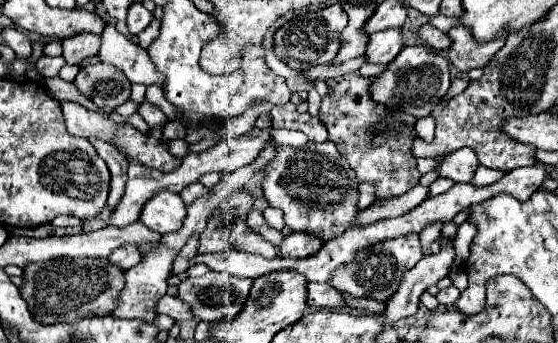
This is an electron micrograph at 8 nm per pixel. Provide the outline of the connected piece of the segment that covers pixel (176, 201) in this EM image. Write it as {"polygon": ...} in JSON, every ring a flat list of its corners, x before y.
{"polygon":[[159,192,151,200,145,202,139,222,143,222,149,230,167,234,181,228,185,218,185,206,179,194,173,192]]}

